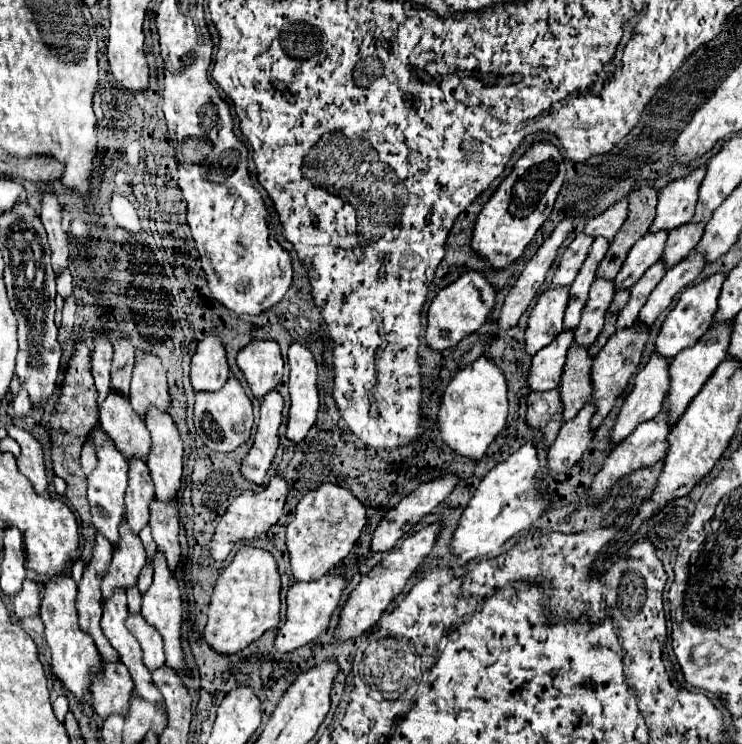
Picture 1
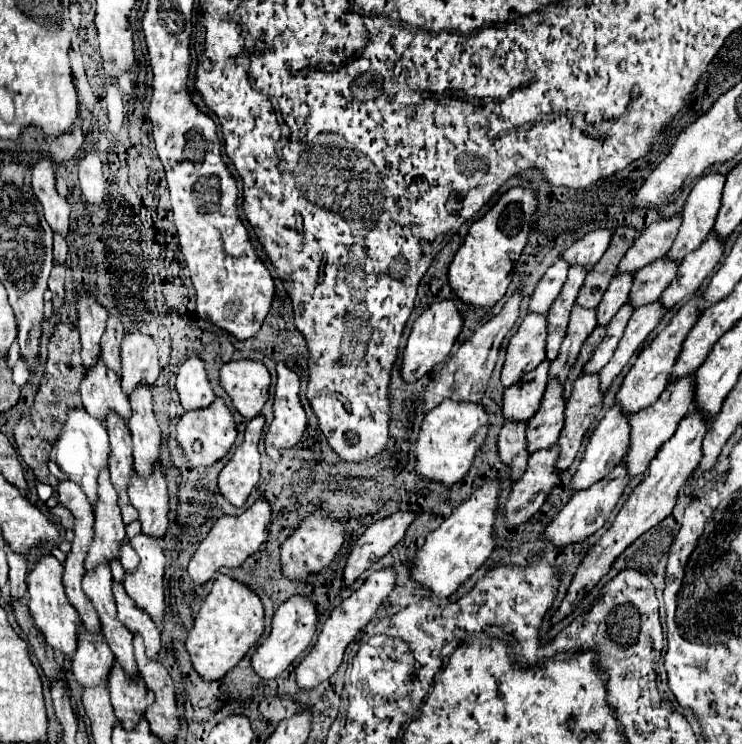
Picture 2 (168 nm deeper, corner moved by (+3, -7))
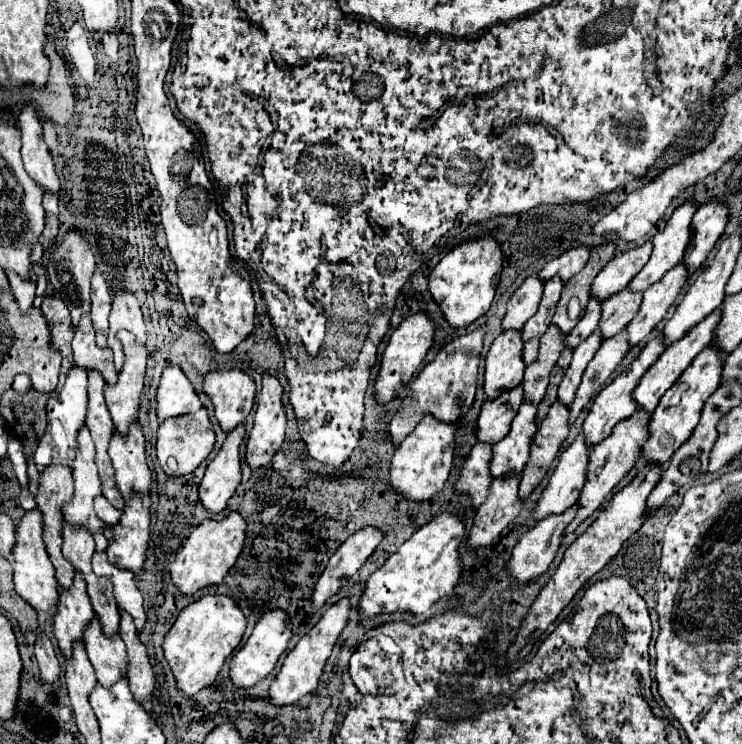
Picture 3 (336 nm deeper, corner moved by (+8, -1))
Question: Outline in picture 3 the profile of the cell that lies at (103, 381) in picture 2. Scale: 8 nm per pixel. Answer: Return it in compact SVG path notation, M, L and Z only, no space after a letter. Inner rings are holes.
M85 315L75 325L75 337L71 341L75 363L83 369L97 369L109 385L117 383L117 371L113 367L113 351L109 347L101 349L95 343L95 329L91 325L91 317Z

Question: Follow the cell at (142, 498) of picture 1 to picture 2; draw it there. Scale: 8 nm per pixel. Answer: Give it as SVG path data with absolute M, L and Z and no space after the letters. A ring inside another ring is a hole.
M108 413L106 429L110 435L110 481L118 491L118 505L122 509L124 525L130 525L138 519L138 511L130 507L130 499L126 495L126 487L130 485L130 475L134 473L134 457L132 457L132 439L130 429L126 427L124 419L116 413Z

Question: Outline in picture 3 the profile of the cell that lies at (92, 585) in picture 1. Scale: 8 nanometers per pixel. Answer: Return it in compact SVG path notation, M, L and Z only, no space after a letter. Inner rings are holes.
M47 465L45 471L39 477L39 493L35 495L37 507L43 513L43 541L45 541L45 549L47 555L55 567L55 577L59 581L59 585L67 587L69 583L73 583L73 565L63 557L61 553L61 523L63 523L63 513L61 513L61 505L67 503L73 497L73 475L71 475L71 467L69 465Z

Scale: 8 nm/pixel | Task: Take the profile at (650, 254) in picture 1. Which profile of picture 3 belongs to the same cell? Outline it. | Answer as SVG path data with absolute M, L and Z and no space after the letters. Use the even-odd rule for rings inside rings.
M591 299L585 313L583 313L583 317L579 319L579 323L567 333L563 345L575 349L583 339L587 339L597 329L599 319L601 319L601 303L597 299Z

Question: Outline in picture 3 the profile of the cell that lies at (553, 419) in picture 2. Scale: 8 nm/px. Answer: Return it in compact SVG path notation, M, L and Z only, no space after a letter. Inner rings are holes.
M523 403L517 417L513 419L511 431L505 439L501 439L493 447L493 457L489 463L491 477L507 477L507 475L519 475L529 459L529 447L531 439L537 431L535 423L537 407L533 403Z

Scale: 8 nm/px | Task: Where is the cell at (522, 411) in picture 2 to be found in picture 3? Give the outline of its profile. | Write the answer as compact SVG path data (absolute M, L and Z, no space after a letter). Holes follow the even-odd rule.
M513 389L505 391L495 401L485 401L477 419L477 441L495 445L509 433L509 425L517 415L519 405L523 403L523 391Z

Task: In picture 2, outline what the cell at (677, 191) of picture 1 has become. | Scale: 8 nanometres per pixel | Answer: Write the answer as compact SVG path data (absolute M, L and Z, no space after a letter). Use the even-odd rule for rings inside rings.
M682 211L646 227L622 257L618 273L636 273L640 267L664 257L666 251L670 249L670 243L674 241L674 235L678 233L680 221L682 221Z

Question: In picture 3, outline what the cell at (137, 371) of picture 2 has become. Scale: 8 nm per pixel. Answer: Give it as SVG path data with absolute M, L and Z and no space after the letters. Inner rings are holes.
M121 293L121 295L113 297L111 313L109 313L109 339L107 339L107 345L115 353L117 371L123 367L123 361L125 361L123 345L117 339L117 333L121 329L131 331L141 343L145 343L145 321L143 321L139 303L137 303L137 299L133 295L127 295L127 293Z

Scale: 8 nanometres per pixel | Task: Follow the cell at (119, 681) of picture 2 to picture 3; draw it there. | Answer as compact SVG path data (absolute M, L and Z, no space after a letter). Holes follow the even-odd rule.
M95 617L85 633L83 633L85 651L89 655L89 661L95 669L97 681L103 687L111 687L121 675L127 673L127 655L125 655L125 643L119 635L107 637L101 631L101 623Z

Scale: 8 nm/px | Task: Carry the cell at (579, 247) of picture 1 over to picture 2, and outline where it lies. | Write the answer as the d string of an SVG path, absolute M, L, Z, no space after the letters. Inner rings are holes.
M558 259L540 279L540 283L536 285L528 309L532 313L546 313L550 309L550 305L554 303L554 299L560 295L564 283L566 283L566 271L570 269L570 263L566 263L566 259Z

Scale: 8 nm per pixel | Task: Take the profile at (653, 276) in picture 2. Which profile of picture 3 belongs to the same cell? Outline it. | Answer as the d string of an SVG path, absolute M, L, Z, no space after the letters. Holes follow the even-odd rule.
M623 289L615 297L609 297L601 305L601 321L599 331L601 339L615 337L619 331L625 329L625 325L635 317L639 305L641 305L641 293L633 293L631 289Z

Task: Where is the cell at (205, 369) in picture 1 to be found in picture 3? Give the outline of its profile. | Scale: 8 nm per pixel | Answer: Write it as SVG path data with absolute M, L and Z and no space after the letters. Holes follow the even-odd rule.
M167 367L163 371L157 385L155 401L155 413L161 421L201 409L201 401L193 391L191 381L185 377L185 373L181 373L179 367Z

